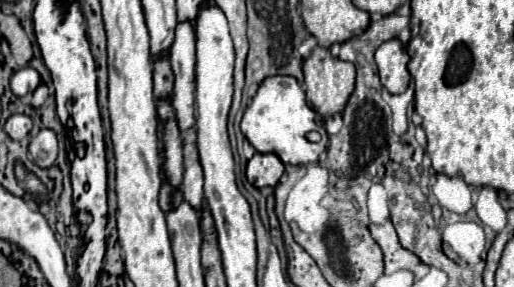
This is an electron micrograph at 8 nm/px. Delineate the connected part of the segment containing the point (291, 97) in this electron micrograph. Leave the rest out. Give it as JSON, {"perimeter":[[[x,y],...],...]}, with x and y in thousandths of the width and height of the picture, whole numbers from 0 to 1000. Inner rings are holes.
{"perimeter":[[[547,261],[519,268],[504,296],[500,331],[492,338],[488,366],[477,380],[477,401],[469,422],[469,456],[504,533],[535,533],[551,568],[562,568],[562,575],[613,568],[621,554],[621,540],[636,519],[636,498],[640,498],[636,456],[628,436],[628,408],[597,366],[593,324],[582,303],[578,275],[547,268]],[[601,456],[621,456],[625,491],[605,498],[597,484]]]}

